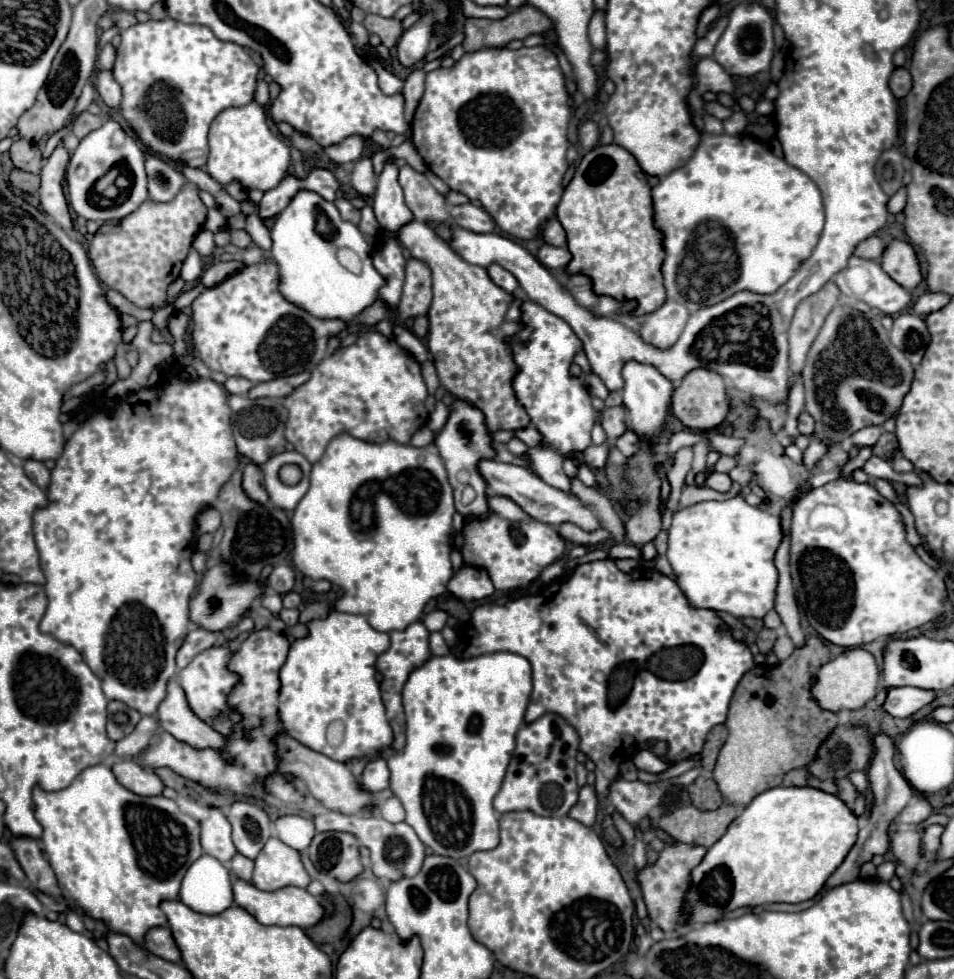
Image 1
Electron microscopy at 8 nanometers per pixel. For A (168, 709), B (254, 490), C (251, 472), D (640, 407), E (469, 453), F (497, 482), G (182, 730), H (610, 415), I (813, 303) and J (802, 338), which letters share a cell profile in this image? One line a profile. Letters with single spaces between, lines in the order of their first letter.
A G
B C
D
E
F
H
I J

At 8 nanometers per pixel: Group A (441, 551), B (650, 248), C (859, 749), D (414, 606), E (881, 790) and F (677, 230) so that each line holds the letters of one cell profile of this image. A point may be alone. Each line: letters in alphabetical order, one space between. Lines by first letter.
A D
B
C
E
F

